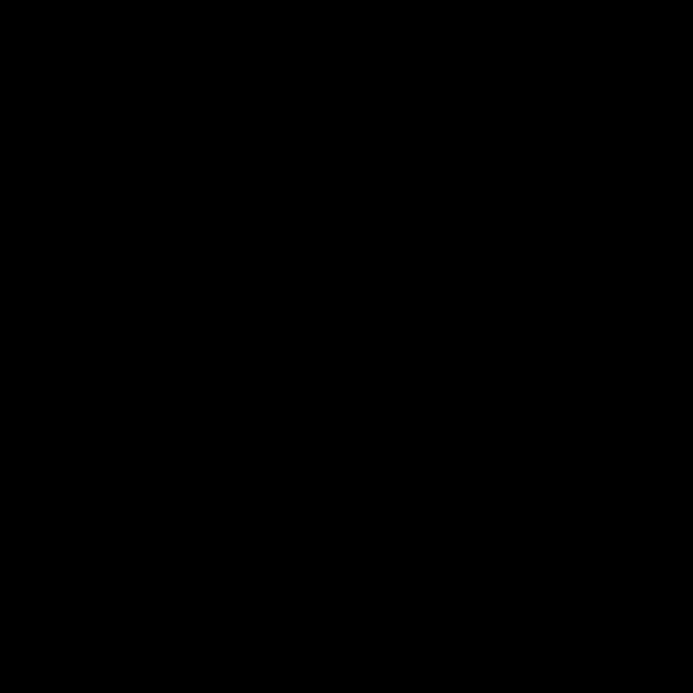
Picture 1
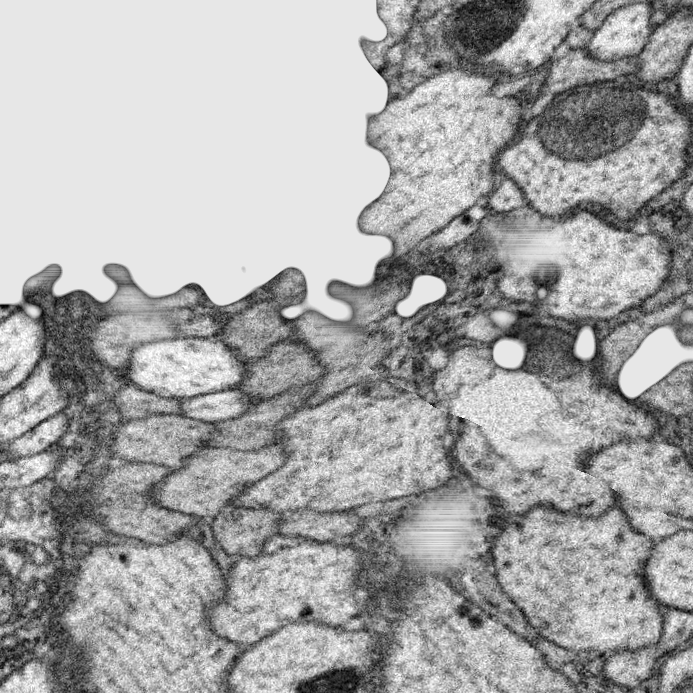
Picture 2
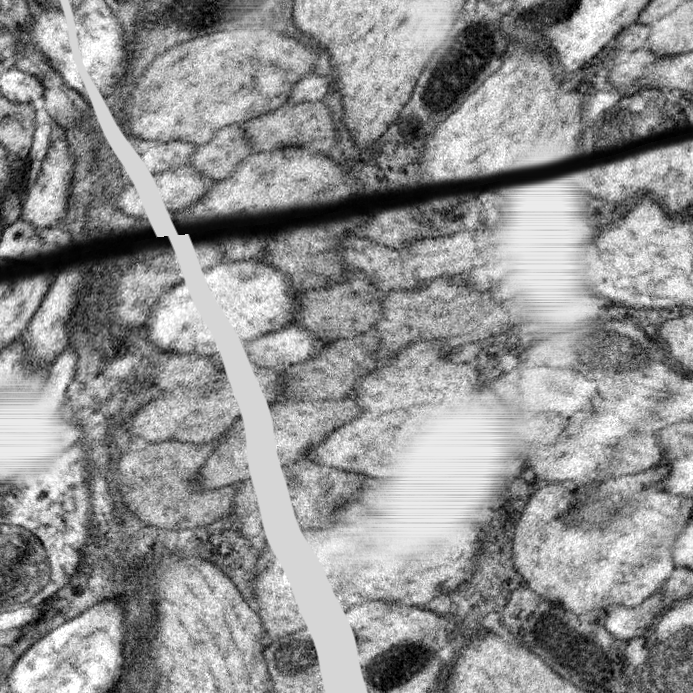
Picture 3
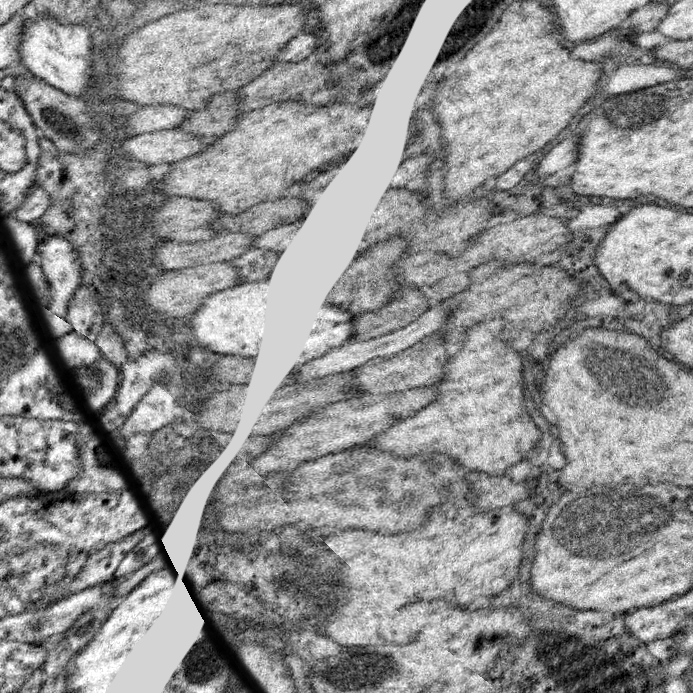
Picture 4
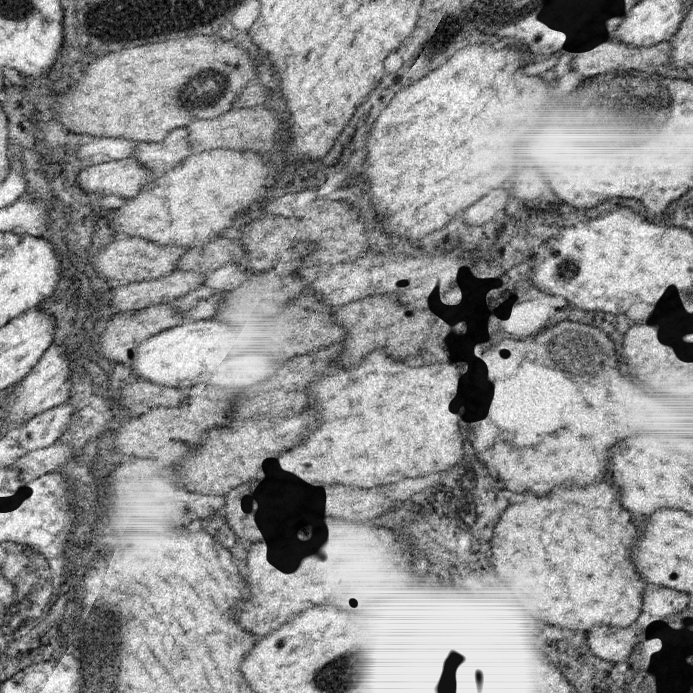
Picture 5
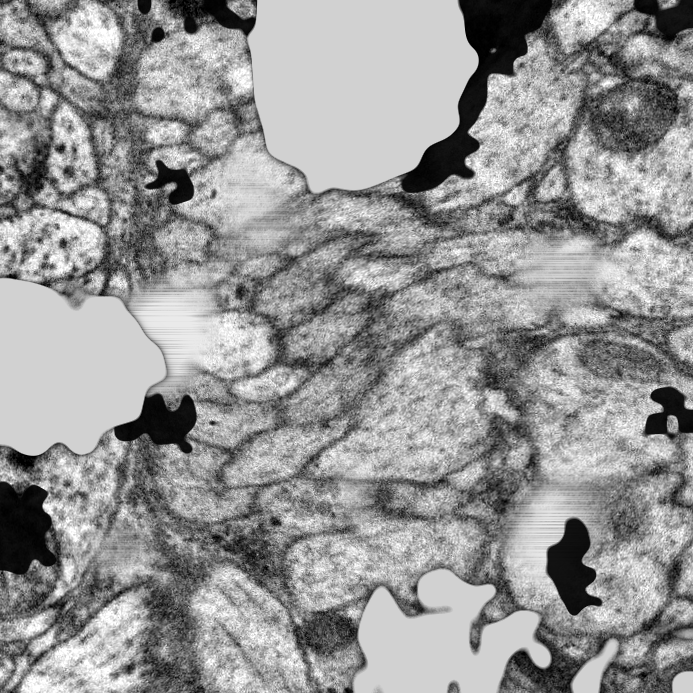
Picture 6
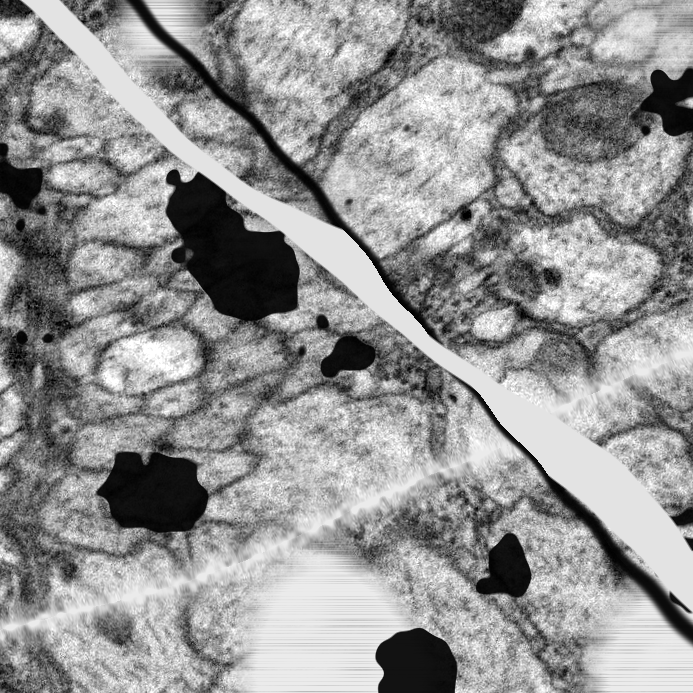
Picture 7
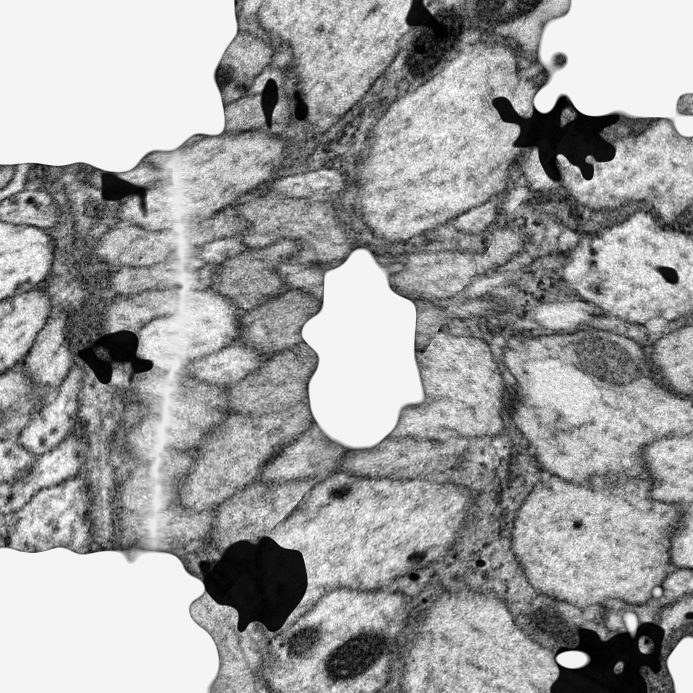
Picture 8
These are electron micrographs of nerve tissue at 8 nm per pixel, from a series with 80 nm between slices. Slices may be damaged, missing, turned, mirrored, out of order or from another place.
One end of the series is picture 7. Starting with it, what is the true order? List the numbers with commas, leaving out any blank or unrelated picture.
7, 2, 5, 8, 3, 6, 4

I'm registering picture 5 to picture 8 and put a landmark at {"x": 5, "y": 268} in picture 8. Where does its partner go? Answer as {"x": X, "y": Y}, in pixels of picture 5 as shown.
{"x": 19, "y": 281}

